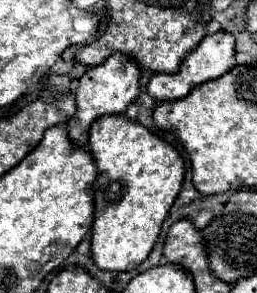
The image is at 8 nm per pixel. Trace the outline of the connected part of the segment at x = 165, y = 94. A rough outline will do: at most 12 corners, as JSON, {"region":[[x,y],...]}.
{"region":[[207,35],[173,73],[147,83],[155,101],[183,99],[235,67],[235,37]]}

